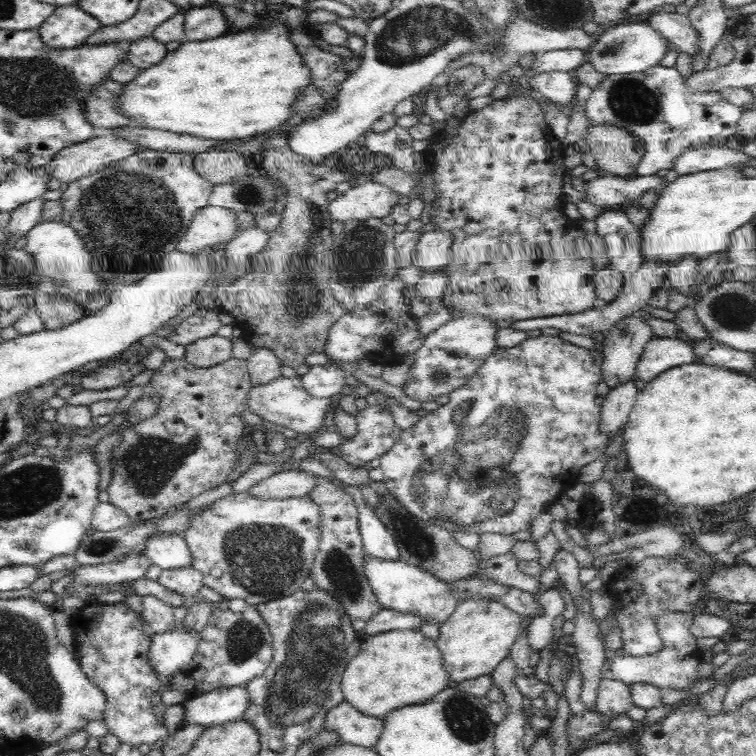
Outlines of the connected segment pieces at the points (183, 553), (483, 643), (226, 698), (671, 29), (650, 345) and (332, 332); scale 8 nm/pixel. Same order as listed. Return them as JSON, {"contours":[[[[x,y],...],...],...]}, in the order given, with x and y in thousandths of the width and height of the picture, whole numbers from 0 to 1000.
{"contours":[[[[206,704],[196,712],[192,735],[214,755],[253,750],[257,738],[238,706]]],[[[619,790],[604,799],[598,815],[582,825],[581,835],[577,854],[585,864],[593,899],[611,902],[648,893],[667,873],[688,841],[688,813],[651,790]]],[[[325,906],[291,909],[280,915],[251,923],[242,931],[241,958],[265,958],[278,963],[302,954],[315,952],[328,935]]],[[[870,13],[852,24],[858,34],[868,38],[873,46],[880,48],[881,53],[899,69],[907,69],[913,74],[923,69],[926,46],[918,40],[918,34],[914,34],[909,21],[896,17],[884,19]]],[[[866,446],[854,454],[840,484],[841,503],[856,507],[885,487],[921,479],[921,467],[907,451]]],[[[521,364],[499,386],[496,396],[480,409],[471,409],[456,413],[433,439],[431,455],[427,466],[435,476],[444,476],[447,481],[470,481],[479,476],[488,476],[507,483],[530,476],[532,471],[548,471],[552,460],[561,455],[563,443],[556,440],[553,435],[553,419],[542,415],[545,406],[537,401],[537,374],[528,364]]]]}

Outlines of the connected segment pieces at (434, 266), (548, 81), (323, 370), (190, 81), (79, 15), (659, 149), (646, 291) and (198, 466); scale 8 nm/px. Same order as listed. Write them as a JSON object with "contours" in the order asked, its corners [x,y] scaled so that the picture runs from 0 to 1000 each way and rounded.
{"contours":[[[[561,307],[550,323],[550,341],[546,349],[561,361],[582,358],[598,344],[598,308]]],[[[725,95],[701,104],[702,116],[710,118],[729,135],[758,139],[763,127],[765,108],[758,95]]],[[[433,480],[411,484],[407,492],[397,499],[407,521],[415,526],[434,526],[455,519],[459,495],[444,483]]],[[[365,29],[352,37],[304,41],[280,53],[239,56],[233,66],[221,67],[212,85],[187,93],[179,106],[161,112],[164,118],[156,127],[156,144],[188,169],[283,185],[319,185],[377,164],[386,153],[389,135],[413,108],[413,95],[384,52],[380,34]]],[[[98,7],[74,9],[73,16],[48,41],[53,52],[75,65],[101,63],[112,56],[122,42],[136,37],[127,24]]],[[[876,86],[862,87],[852,97],[803,101],[791,115],[783,119],[774,140],[779,164],[794,167],[802,161],[808,163],[810,167],[824,169],[852,189],[853,202],[841,222],[840,233],[866,231],[870,225],[881,225],[881,222],[886,225],[892,220],[892,212],[910,198],[931,192],[958,190],[964,180],[975,177],[975,164],[981,149],[981,142],[963,135],[954,124],[914,122],[894,90]]],[[[860,343],[851,345],[840,361],[824,369],[824,377],[817,386],[817,392],[810,399],[804,399],[796,406],[783,405],[783,407],[778,407],[778,410],[772,410],[772,413],[765,413],[765,415],[743,415],[741,418],[725,418],[722,421],[681,423],[676,425],[675,433],[689,438],[730,433],[746,439],[754,439],[754,442],[769,442],[772,444],[782,444],[786,439],[800,440],[819,423],[829,418],[836,418],[841,411],[849,411],[852,405],[858,402],[860,394],[862,394],[865,386],[868,386],[868,381],[878,378],[878,365],[882,365],[881,360],[884,360],[884,356],[892,348],[893,347],[862,345]]],[[[220,474],[210,488],[205,489],[204,497],[196,503],[205,516],[206,524],[210,526],[209,540],[206,548],[194,556],[185,557],[180,563],[173,563],[164,570],[156,590],[148,598],[148,639],[143,643],[142,653],[146,655],[144,665],[149,669],[160,672],[172,688],[192,689],[204,685],[206,681],[216,679],[218,675],[230,669],[243,668],[263,653],[274,648],[286,646],[300,635],[302,627],[307,626],[316,614],[315,583],[323,579],[324,558],[320,557],[320,545],[329,542],[328,540],[328,519],[333,513],[331,493],[327,488],[325,476],[313,474],[303,474],[295,480],[287,481],[278,487],[265,487],[251,481],[243,475],[225,475]]]]}

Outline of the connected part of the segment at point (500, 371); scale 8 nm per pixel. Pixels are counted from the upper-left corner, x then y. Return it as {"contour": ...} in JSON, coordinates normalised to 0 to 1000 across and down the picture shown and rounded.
{"contour":[[[741,443],[698,446],[677,460],[652,460],[640,481],[630,489],[622,503],[612,511],[595,521],[595,532],[566,544],[566,549],[556,552],[548,565],[530,571],[529,581],[519,590],[515,598],[504,604],[507,622],[507,638],[511,647],[542,680],[556,688],[571,690],[594,702],[636,701],[656,704],[656,706],[683,706],[688,701],[697,701],[704,696],[704,689],[721,673],[735,665],[742,655],[749,653],[757,643],[766,638],[767,620],[786,611],[808,586],[808,578],[792,571],[795,557],[794,542],[802,522],[804,521],[804,507],[796,499],[796,476],[799,472],[790,462],[778,463],[767,460],[746,448]]]}

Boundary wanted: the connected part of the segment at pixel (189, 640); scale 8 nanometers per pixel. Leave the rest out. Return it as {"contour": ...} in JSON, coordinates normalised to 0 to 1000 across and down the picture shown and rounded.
{"contour":[[[241,825],[226,835],[198,843],[196,872],[212,898],[228,896],[254,873],[265,843],[266,837]]]}

